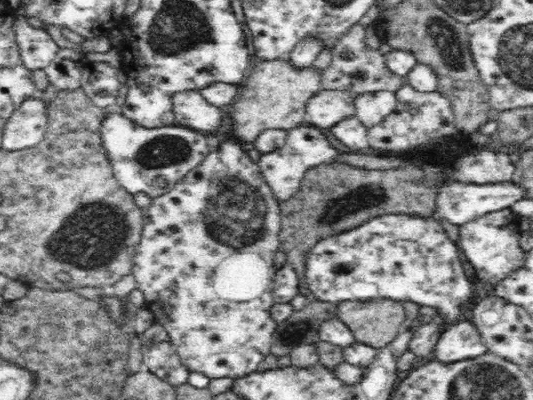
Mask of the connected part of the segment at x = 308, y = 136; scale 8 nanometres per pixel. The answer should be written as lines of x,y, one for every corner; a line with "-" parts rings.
303,125
287,131
287,140
283,148
261,154
258,161
265,181
272,193
281,201
290,200
300,192
306,170
313,169
315,166
335,164
335,162
343,162
343,156
341,151
329,142
326,132
317,127

